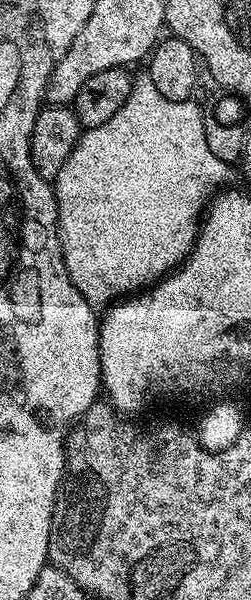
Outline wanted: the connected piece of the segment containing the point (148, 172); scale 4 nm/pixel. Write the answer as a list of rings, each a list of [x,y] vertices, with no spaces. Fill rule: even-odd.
[[[146,73],[140,77],[133,82],[126,103],[113,118],[81,134],[54,182],[66,271],[82,299],[94,307],[107,307],[135,295],[173,272],[191,253],[202,224],[202,215],[196,209],[148,209],[148,197],[152,197],[152,185],[168,185],[168,181],[176,185],[176,173],[200,173],[200,157],[204,157],[204,145],[209,145],[206,137],[200,137],[205,114],[196,101],[166,99]]]

